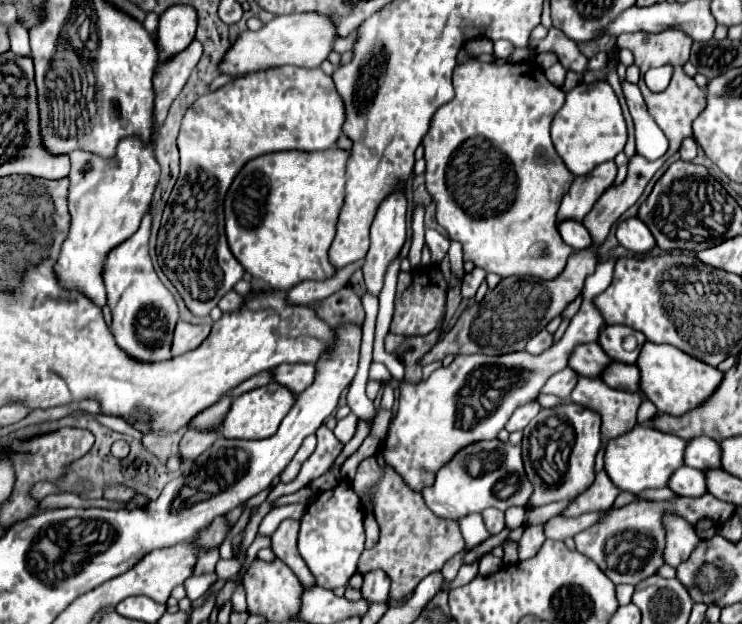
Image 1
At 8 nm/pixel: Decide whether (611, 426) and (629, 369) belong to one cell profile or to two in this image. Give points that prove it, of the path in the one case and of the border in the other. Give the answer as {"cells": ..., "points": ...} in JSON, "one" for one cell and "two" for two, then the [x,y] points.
{"cells":"two","points":[[599,377],[603,380],[603,383],[606,383],[608,386],[610,386],[610,388],[626,389],[628,392],[641,392]]}

